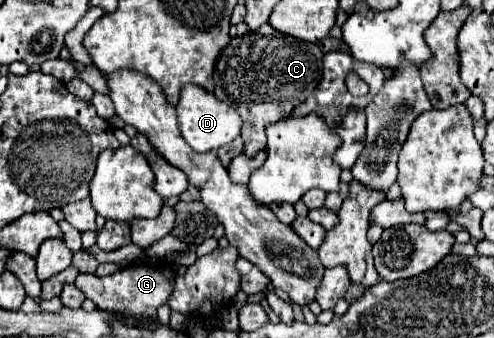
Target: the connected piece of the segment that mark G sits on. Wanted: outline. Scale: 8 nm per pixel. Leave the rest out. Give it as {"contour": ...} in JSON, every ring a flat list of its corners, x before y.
{"contour":[[142,256,136,262,104,278,94,274,78,274,74,284,86,294,86,298,90,298,102,310,114,310,130,318,136,318,136,316,156,318,156,308,166,304,170,298,170,292,174,288,174,278,176,278,176,272,168,260]]}

